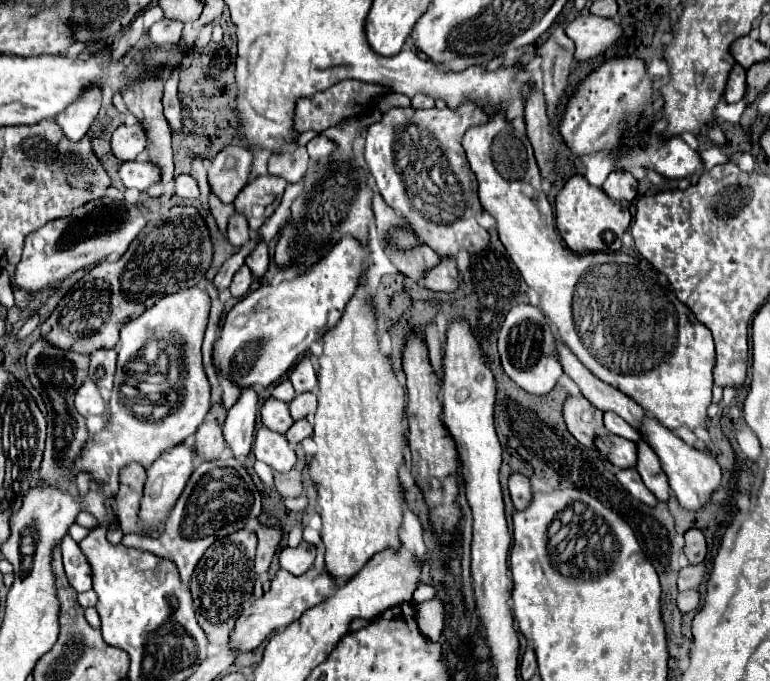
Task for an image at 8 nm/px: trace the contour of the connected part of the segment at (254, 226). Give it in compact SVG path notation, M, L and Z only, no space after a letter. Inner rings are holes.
M260 175L260 177L252 179L252 181L238 193L238 197L234 199L234 207L236 207L238 213L246 215L252 233L256 233L256 231L260 229L260 225L264 223L264 219L254 219L254 217L252 217L252 213L250 213L252 205L258 203L258 205L270 207L270 205L280 203L282 193L284 193L284 187L286 187L286 181L282 181L282 177Z

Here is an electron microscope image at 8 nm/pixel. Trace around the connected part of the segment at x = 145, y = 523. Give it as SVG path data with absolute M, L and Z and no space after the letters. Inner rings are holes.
M182 443L182 445L178 445L166 453L162 453L154 461L154 465L148 469L148 477L146 477L146 485L144 485L144 497L140 501L140 511L138 511L140 513L138 519L140 519L140 525L146 533L146 537L150 537L152 531L156 531L158 525L166 521L170 509L174 507L174 501L180 497L182 489L186 487L186 481L192 473L192 467L194 467L194 459L196 459L196 455L194 455L192 445Z

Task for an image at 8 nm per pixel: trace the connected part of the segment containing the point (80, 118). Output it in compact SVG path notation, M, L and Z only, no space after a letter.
M86 89L72 107L58 113L56 123L72 141L80 141L100 111L100 89Z

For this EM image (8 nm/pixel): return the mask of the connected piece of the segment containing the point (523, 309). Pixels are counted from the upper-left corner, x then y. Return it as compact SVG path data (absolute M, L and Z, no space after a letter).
M516 305L506 315L498 331L498 353L504 373L526 393L532 395L546 395L556 385L558 377L562 375L562 365L554 355L554 337L548 319L542 315L540 309L532 305Z

